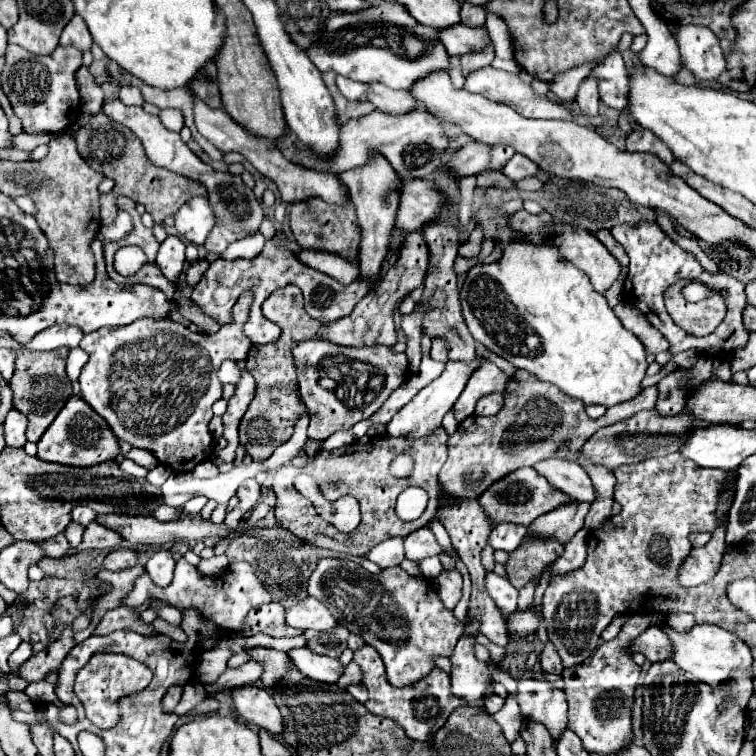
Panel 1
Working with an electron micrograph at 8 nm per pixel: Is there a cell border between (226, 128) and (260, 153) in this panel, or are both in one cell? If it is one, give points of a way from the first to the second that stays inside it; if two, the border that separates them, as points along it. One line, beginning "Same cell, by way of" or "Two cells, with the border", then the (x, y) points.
Same cell, by way of (244, 143)

